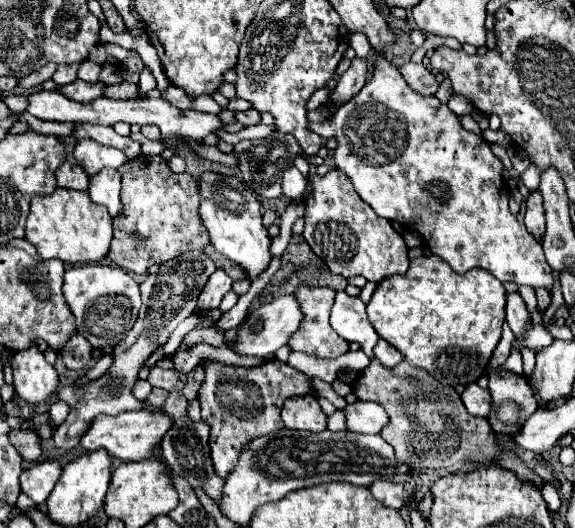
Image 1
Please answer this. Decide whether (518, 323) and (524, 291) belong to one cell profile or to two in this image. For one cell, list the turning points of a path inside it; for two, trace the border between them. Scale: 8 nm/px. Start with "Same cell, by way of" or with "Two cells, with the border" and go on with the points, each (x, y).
Two cells, with the border (517, 292), (522, 297), (522, 300), (524, 300), (524, 302), (526, 303), (528, 312), (531, 316), (531, 321), (533, 323)

